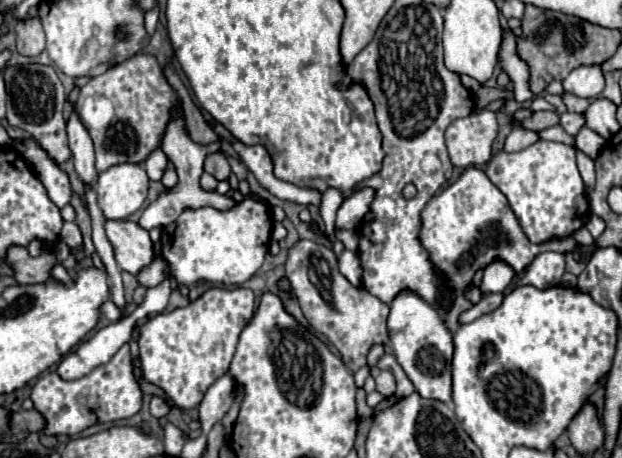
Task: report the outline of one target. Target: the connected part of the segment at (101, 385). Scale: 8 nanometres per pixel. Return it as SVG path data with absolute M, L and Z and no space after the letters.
M128 343L122 345L120 351L108 363L94 367L82 379L64 381L56 371L44 373L32 387L30 399L46 421L46 435L76 436L82 429L92 427L96 423L110 423L136 415L136 411L140 411L142 407L142 391L134 377Z

